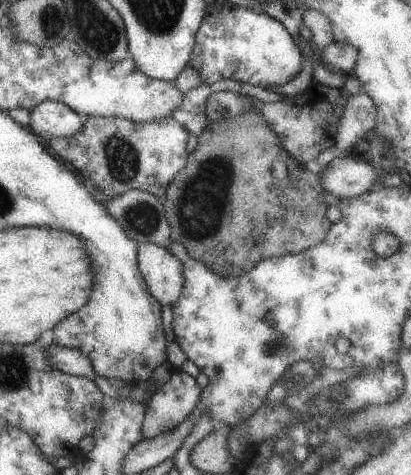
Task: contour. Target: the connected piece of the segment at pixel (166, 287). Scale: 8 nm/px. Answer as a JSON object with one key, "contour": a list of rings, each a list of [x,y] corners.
{"contour":[[[144,242],[137,243],[137,264],[152,297],[162,307],[164,305],[173,307],[180,297],[182,287],[184,287],[182,262],[165,247]]]}

